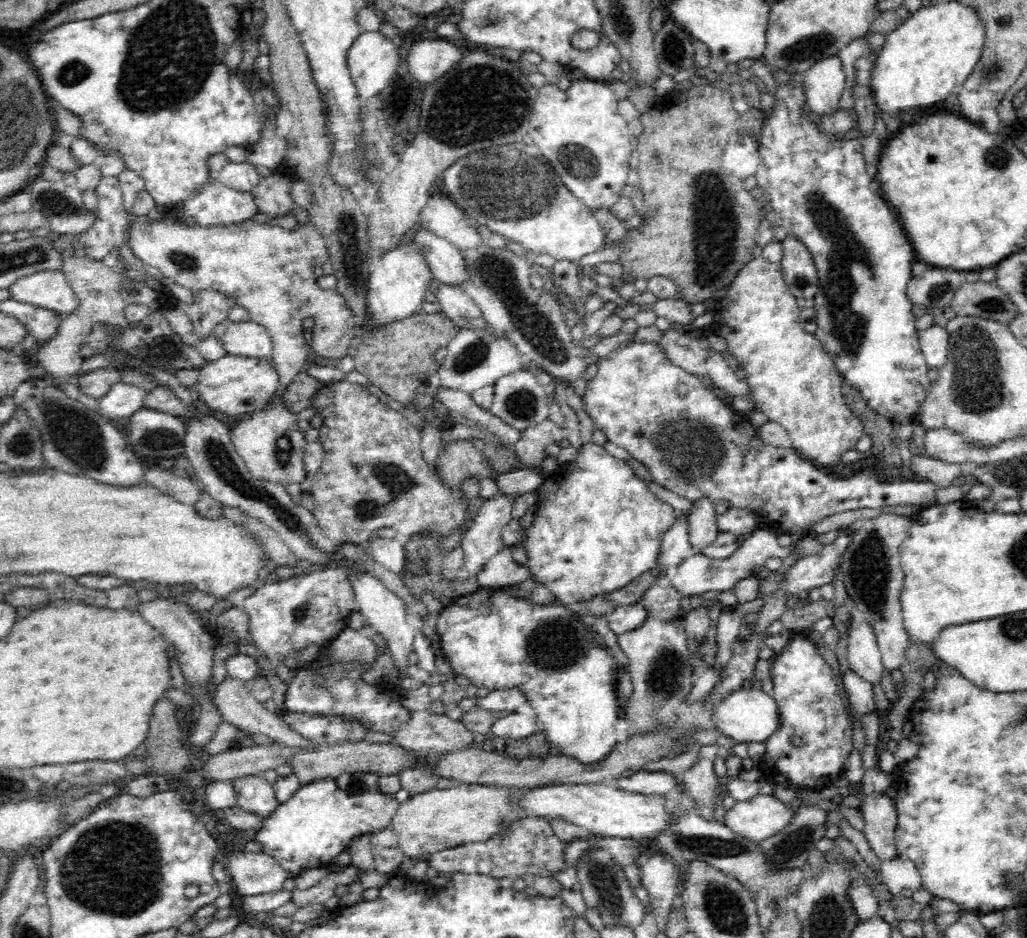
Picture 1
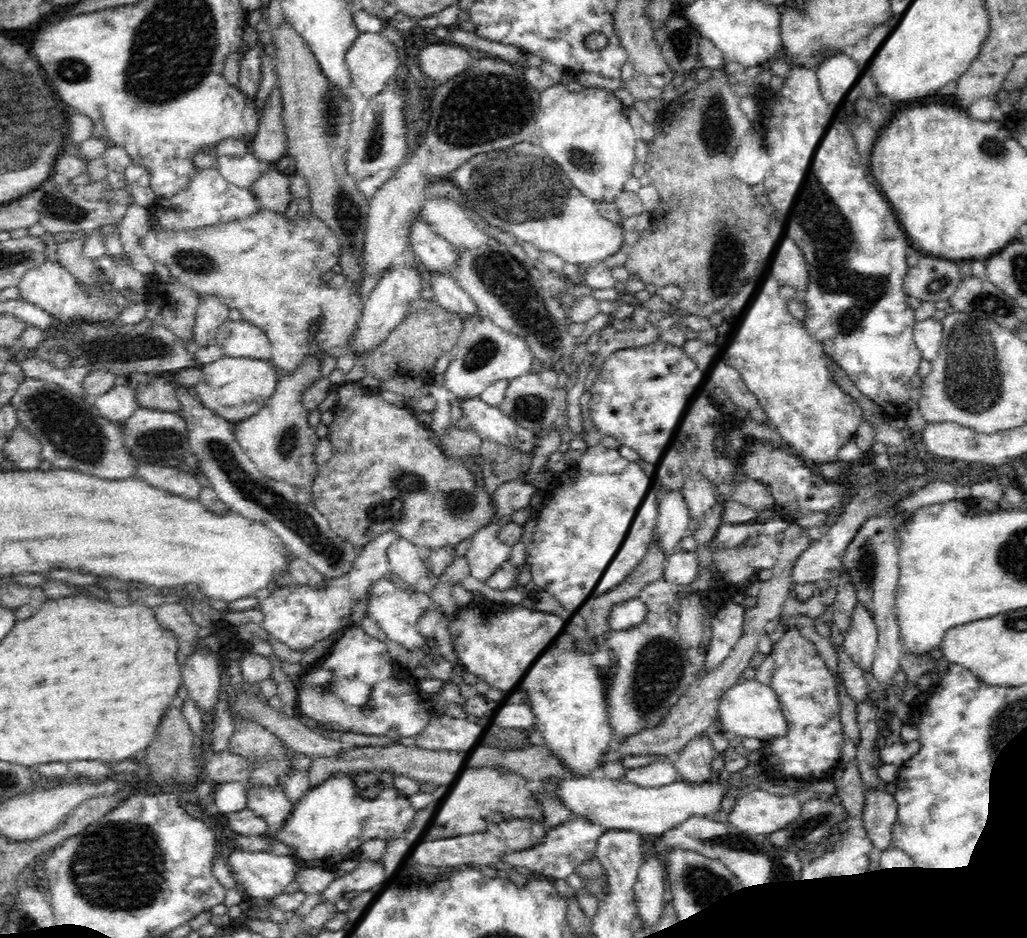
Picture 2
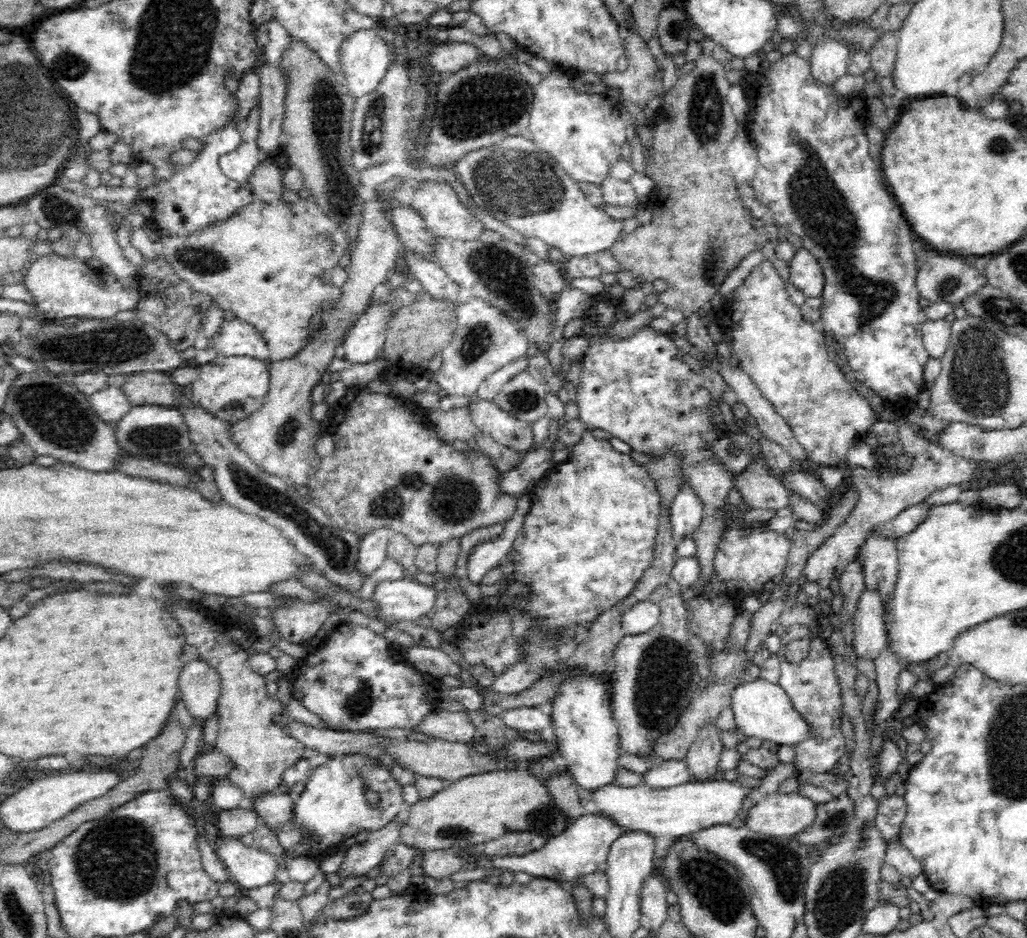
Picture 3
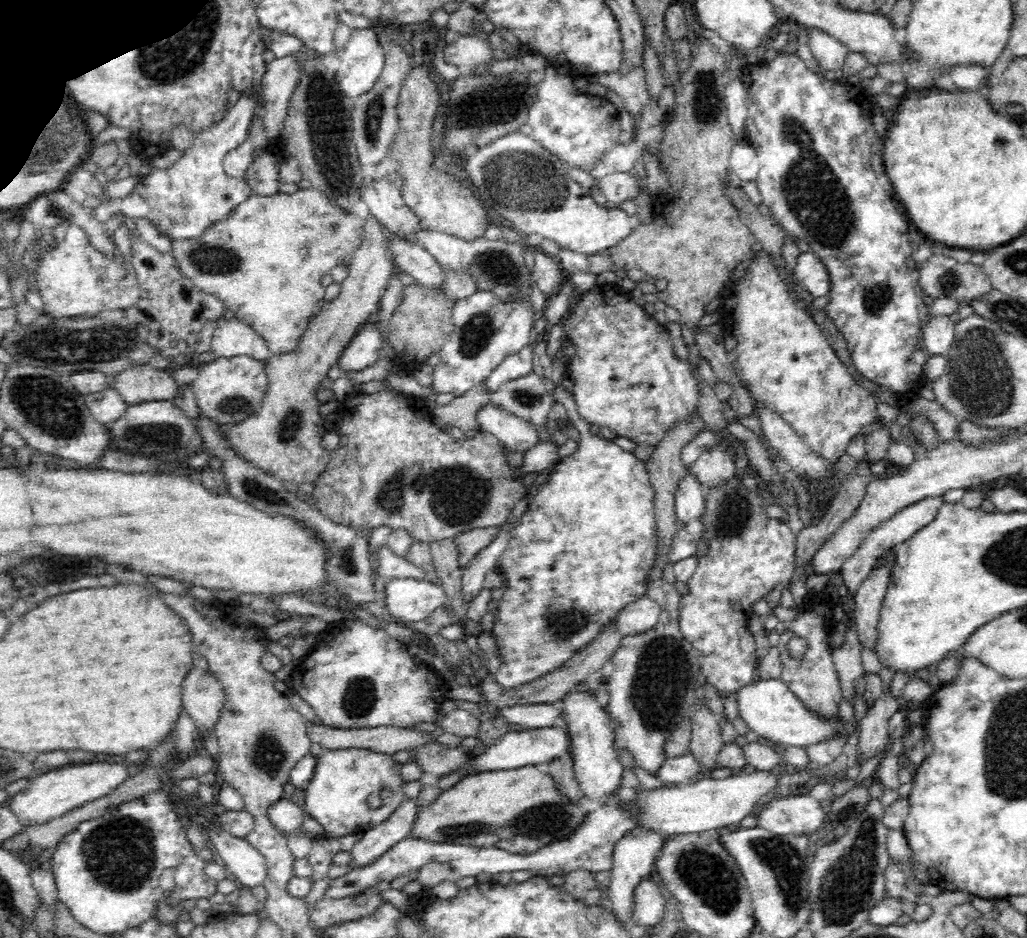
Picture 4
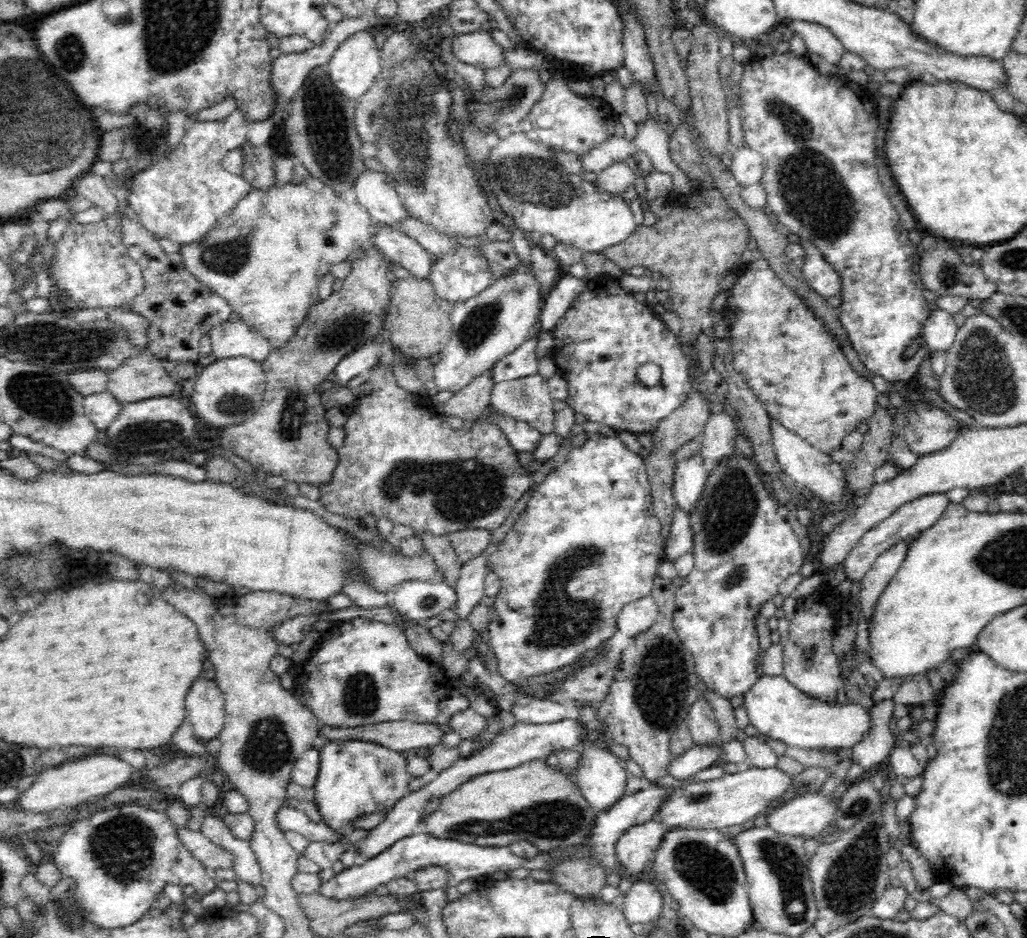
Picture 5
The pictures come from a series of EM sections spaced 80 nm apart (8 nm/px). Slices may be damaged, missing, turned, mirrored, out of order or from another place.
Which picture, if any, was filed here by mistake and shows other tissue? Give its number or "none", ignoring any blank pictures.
none

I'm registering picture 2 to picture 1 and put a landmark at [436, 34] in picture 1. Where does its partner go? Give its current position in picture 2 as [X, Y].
[440, 36]

